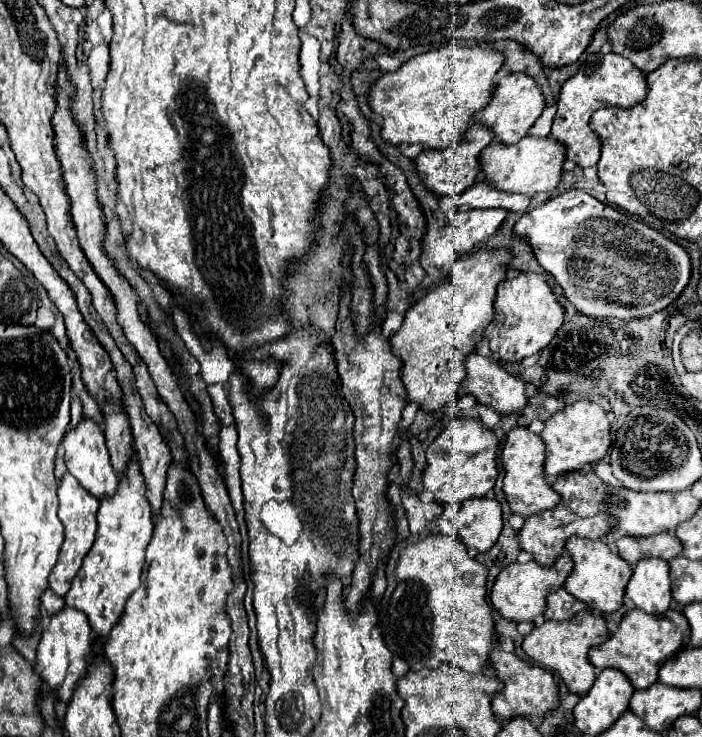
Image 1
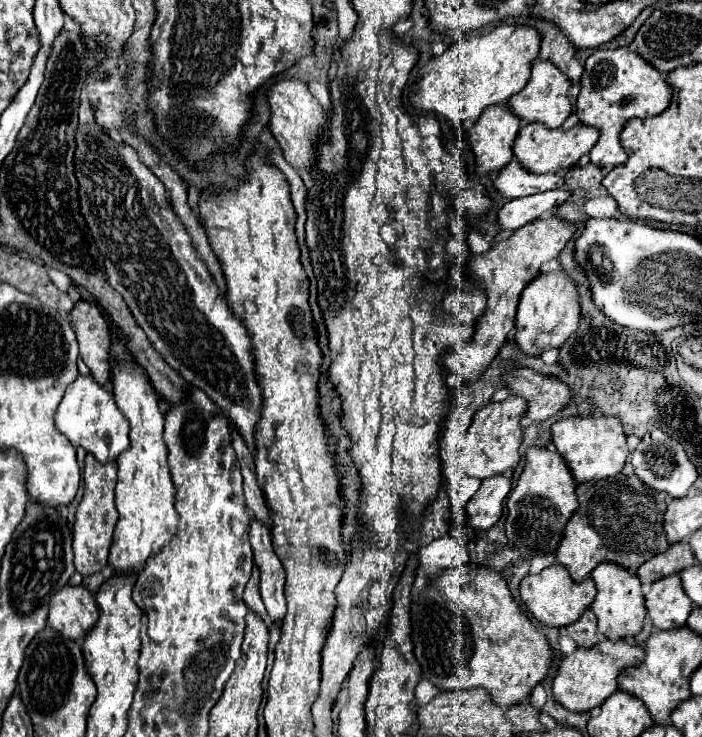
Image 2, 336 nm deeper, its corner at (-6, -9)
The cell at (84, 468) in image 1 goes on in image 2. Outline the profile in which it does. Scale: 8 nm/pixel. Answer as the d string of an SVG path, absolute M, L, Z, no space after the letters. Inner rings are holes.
M78 376L78 380L70 384L56 412L56 428L74 446L82 446L86 452L94 454L94 458L102 464L116 462L118 456L126 452L126 448L130 448L128 420L116 406L112 392L106 386L100 386L92 376Z

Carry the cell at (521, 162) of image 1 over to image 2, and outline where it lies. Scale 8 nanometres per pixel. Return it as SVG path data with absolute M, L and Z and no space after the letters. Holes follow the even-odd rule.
M524 124L516 136L514 142L514 156L516 160L532 174L548 174L548 172L560 172L560 170L568 170L572 168L582 154L588 154L592 150L592 146L596 144L600 132L592 126L584 126L584 124L576 124L570 130L548 130L542 124Z

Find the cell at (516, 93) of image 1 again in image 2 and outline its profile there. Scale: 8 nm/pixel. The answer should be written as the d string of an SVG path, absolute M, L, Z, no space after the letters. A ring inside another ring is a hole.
M536 60L536 62L532 64L532 76L530 76L526 88L508 100L508 108L510 108L524 124L540 122L540 124L544 124L546 128L560 128L562 122L564 122L564 120L570 116L570 112L572 112L572 104L570 104L570 100L568 100L568 88L570 88L568 78L566 78L552 62Z

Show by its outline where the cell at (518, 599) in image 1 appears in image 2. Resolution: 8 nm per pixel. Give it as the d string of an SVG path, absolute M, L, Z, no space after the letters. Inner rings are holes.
M554 562L552 566L544 568L536 576L532 576L532 574L524 576L520 582L520 596L526 604L526 608L534 614L534 618L542 626L562 628L562 626L572 624L574 620L578 620L578 616L582 616L582 612L592 604L592 600L596 596L596 588L594 588L594 580L590 576L582 582L574 582L570 578L570 574L566 572L566 568L558 562Z

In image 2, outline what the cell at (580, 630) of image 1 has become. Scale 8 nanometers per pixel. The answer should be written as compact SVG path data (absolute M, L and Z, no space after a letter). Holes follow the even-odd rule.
M604 638L602 644L584 648L578 646L574 654L562 658L558 666L558 674L552 684L554 698L568 710L574 712L588 712L596 706L600 706L610 694L616 692L616 678L622 668L626 666L638 666L644 660L644 648L636 644L628 644L626 640L608 640Z

